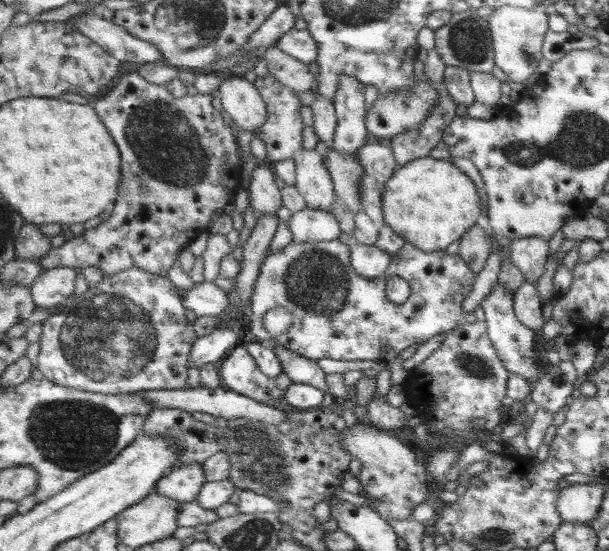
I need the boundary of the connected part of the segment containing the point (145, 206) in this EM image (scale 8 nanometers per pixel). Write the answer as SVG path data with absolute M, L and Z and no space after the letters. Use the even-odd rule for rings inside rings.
M130 72L122 73L118 80L104 92L100 97L93 100L94 109L97 115L102 118L102 122L106 122L106 126L110 126L110 134L113 134L114 140L117 142L121 150L121 168L124 174L124 180L120 186L120 194L117 202L114 205L109 219L102 221L99 225L92 229L86 229L80 237L70 238L65 241L63 245L54 247L45 256L40 259L40 263L45 269L53 269L62 267L70 267L77 270L94 266L102 271L104 276L113 275L116 273L125 272L132 267L143 268L150 271L152 274L159 274L166 276L168 270L172 268L172 264L179 260L179 254L182 252L184 246L190 245L199 234L205 233L210 227L212 216L222 212L224 206L233 200L234 195L240 190L240 181L242 177L242 170L244 170L244 161L240 156L238 149L238 140L236 139L237 127L234 124L228 125L224 122L222 114L220 113L220 106L218 106L217 96L215 94L200 94L196 93L192 96L186 95L178 97L174 95L166 84L156 84L145 79L140 73Z

